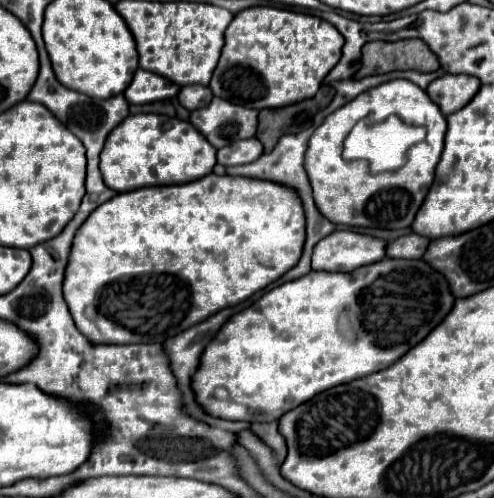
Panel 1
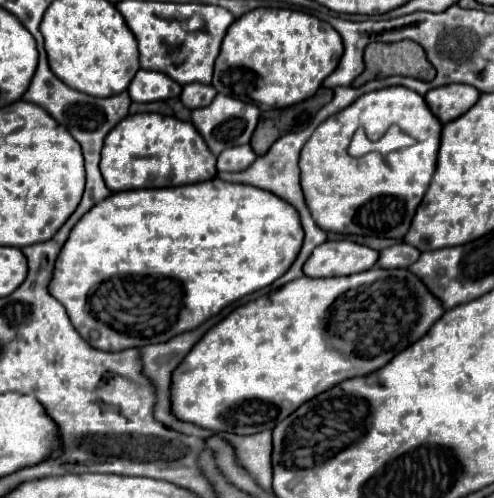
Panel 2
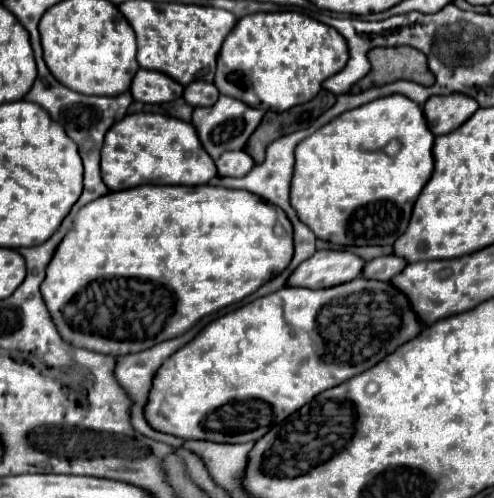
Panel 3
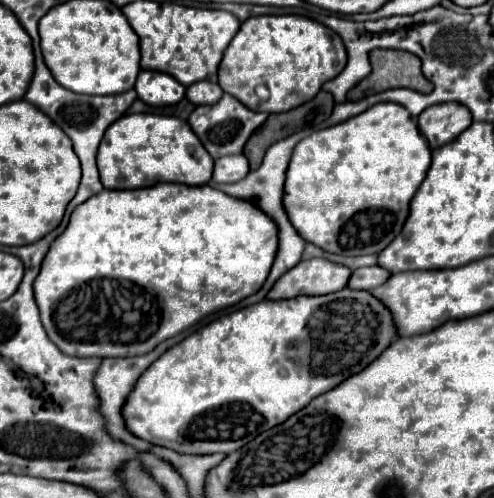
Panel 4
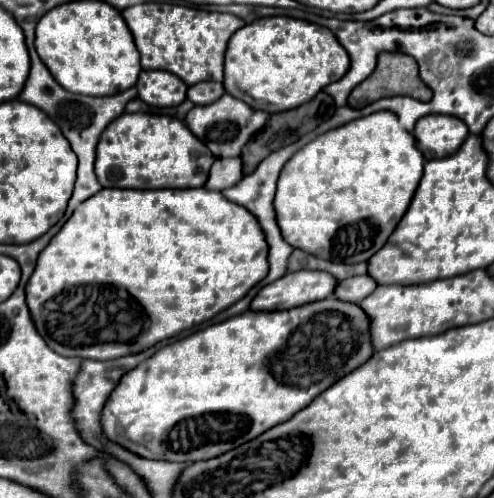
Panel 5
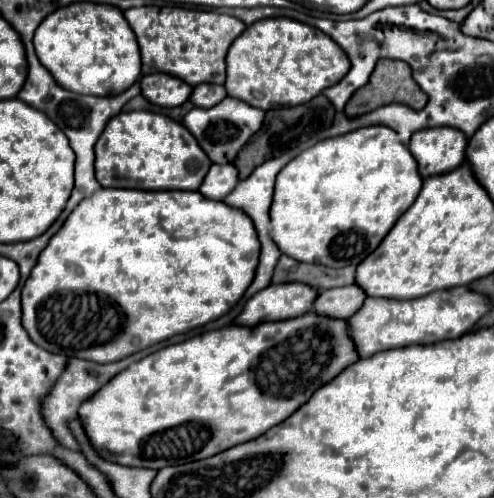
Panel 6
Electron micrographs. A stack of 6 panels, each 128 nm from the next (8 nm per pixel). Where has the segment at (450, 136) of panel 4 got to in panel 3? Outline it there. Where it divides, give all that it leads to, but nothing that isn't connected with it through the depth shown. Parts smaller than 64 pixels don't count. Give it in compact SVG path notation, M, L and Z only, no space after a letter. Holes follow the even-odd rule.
M448 94L448 96L432 96L424 104L424 118L434 136L442 136L454 132L462 126L474 112L478 110L476 100L464 94Z

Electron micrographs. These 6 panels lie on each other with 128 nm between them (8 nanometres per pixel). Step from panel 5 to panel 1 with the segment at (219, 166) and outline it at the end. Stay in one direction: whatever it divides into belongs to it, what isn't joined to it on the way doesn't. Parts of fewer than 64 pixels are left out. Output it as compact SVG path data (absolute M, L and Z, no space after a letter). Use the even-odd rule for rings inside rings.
M236 140L236 144L228 144L222 150L218 150L218 164L222 166L238 166L238 164L250 164L262 154L262 144L252 140Z

